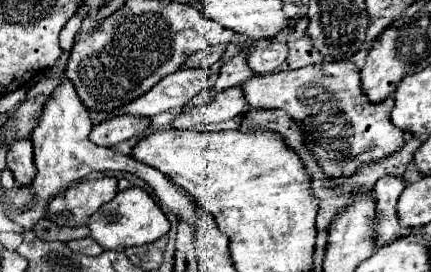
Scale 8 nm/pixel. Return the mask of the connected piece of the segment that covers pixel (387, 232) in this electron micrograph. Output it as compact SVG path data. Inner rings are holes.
M385 176L377 180L373 194L377 200L377 244L385 244L387 240L395 240L397 236L405 236L407 228L399 224L397 216L397 200L407 182L401 176Z

